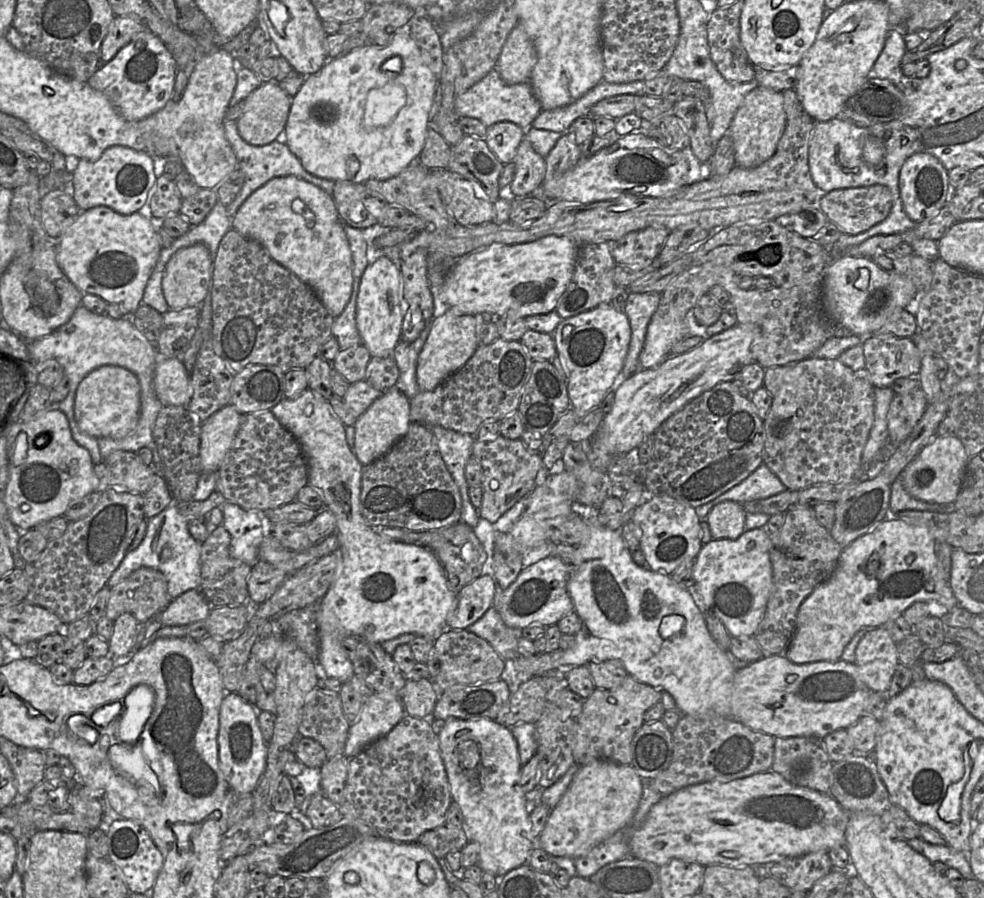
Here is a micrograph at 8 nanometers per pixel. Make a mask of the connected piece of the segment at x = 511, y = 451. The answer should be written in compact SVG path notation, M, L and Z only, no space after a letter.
M499 435L492 441L475 440L472 456L481 464L483 478L482 502L478 508L479 517L495 523L520 499L527 496L535 487L535 479L543 467L542 451L532 451L521 439L508 439Z

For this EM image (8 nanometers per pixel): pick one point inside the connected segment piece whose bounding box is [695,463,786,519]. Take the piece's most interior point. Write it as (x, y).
(762, 483)

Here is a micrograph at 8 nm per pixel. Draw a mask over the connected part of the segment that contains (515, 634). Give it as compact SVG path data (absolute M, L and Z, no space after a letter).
M494 606L466 629L486 640L503 660L519 657L517 646L520 630L507 626Z

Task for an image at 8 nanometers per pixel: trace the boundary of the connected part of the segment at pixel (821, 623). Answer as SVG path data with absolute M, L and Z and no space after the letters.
M889 516L883 521L879 522L874 528L869 532L859 536L849 545L843 548L837 566L830 577L817 586L813 592L802 602L798 609L796 626L794 634L788 644L784 655L793 663L805 664L810 662L819 661L838 661L841 660L841 655L844 648L855 635L857 631L864 627L881 627L885 622L891 618L903 614L910 605L915 602L928 602L934 600L938 602L942 607L951 611L956 606L959 606L958 601L950 587L949 581L942 578L942 572L938 568L938 559L935 553L936 541L929 529L925 525L918 525L909 519L901 519L896 516Z

